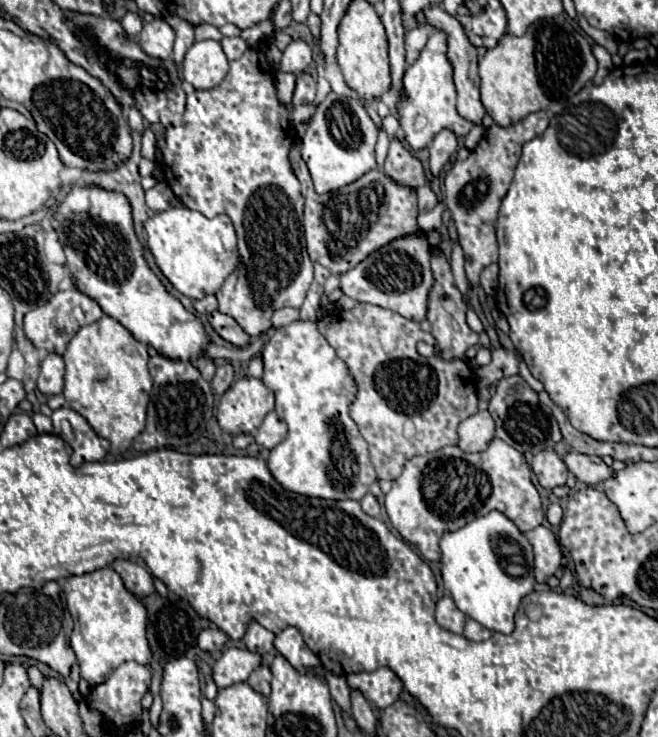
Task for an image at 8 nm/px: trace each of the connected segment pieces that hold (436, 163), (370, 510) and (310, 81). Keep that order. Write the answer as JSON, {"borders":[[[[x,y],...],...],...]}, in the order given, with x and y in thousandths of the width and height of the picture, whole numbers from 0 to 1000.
{"borders":[[[[669,178],[657,189],[657,194],[650,199],[657,240],[666,240],[666,235],[684,218],[684,213],[693,208],[693,202],[696,202],[696,189],[693,189],[693,183],[687,183],[687,178]]],[[[556,669],[553,677],[547,680],[547,685],[550,685],[550,693],[553,693],[556,699],[562,699],[562,701],[574,701],[574,696],[578,696],[578,685],[574,685],[574,680],[571,680],[571,674],[568,674],[565,669]]],[[[462,96],[453,102],[450,107],[450,121],[447,121],[447,132],[444,132],[444,140],[447,142],[456,142],[456,140],[474,140],[480,132],[480,107]]]]}

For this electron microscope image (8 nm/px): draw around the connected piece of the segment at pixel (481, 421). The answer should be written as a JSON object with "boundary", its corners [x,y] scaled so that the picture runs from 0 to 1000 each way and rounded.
{"boundary":[[[726,558],[723,563],[705,569],[696,577],[696,607],[708,615],[726,615],[742,607],[751,593],[751,574],[742,558]]]}

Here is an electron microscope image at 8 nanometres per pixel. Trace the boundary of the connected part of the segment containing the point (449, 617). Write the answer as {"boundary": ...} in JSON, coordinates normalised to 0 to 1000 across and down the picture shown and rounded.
{"boundary":[[[672,810],[663,818],[663,845],[687,859],[702,859],[708,834],[693,824],[693,818],[684,810]]]}

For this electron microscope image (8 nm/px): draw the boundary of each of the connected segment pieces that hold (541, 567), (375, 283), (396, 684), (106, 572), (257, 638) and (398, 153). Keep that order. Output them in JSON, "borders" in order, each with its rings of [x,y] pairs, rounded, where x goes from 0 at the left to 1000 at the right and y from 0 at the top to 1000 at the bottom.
{"borders":[[[[827,712],[796,723],[796,729],[812,742],[812,780],[815,780],[815,788],[830,791],[830,786],[839,783],[851,769],[854,742],[851,742],[845,726]]],[[[626,319],[620,324],[602,324],[590,330],[587,335],[559,346],[538,365],[517,373],[517,392],[523,395],[523,400],[541,408],[596,419],[608,425],[611,430],[635,436],[635,438],[647,433],[650,398],[657,387],[660,387],[660,373],[653,365],[653,332],[647,322],[641,319]]],[[[578,905],[578,908],[562,910],[562,913],[559,910],[535,913],[526,921],[529,921],[529,929],[550,938],[550,943],[571,962],[584,962],[584,959],[596,957],[611,940],[611,924],[590,905]]],[[[170,769],[100,786],[97,805],[103,829],[112,840],[106,875],[116,886],[122,916],[140,932],[158,927],[158,921],[191,897],[207,897],[213,902],[228,900],[231,886],[222,867],[222,824],[188,796],[182,780],[170,775]]],[[[380,843],[380,845],[377,845],[377,853],[374,853],[371,864],[368,864],[371,875],[374,875],[383,886],[392,886],[392,889],[410,886],[410,883],[416,881],[413,867],[416,867],[416,859],[407,856],[404,851],[398,851],[398,848],[389,845],[389,843]]],[[[596,189],[596,194],[593,194],[590,213],[584,218],[584,235],[593,237],[608,251],[629,254],[629,256],[650,248],[641,221],[605,189]]]]}

